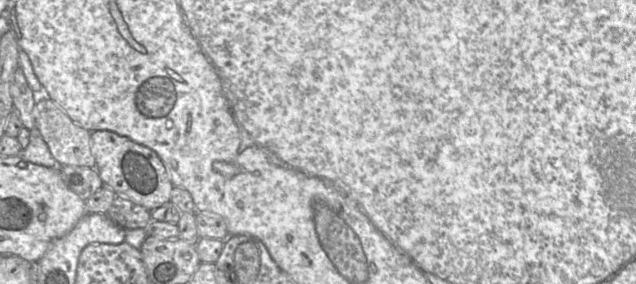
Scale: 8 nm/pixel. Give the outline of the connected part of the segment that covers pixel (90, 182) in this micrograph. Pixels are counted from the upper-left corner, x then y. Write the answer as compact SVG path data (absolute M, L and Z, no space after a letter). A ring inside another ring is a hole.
M57 166L65 185L86 201L103 187L103 182L95 168L81 166Z

